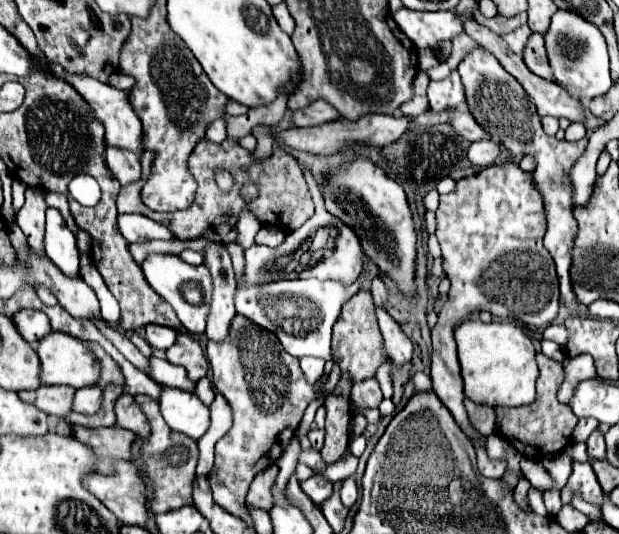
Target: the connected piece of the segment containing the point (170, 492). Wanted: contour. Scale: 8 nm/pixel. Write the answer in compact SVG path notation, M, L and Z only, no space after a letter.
M135 395L135 403L143 409L149 427L151 427L151 435L143 439L141 445L141 457L145 463L145 475L153 485L153 493L155 497L151 499L151 511L153 513L167 513L167 511L175 511L179 507L191 505L191 487L193 487L193 479L195 479L195 465L197 465L197 441L189 439L187 435L181 435L173 429L169 429L169 425L165 423L163 415L159 413L159 405L157 401L153 401L149 395Z

